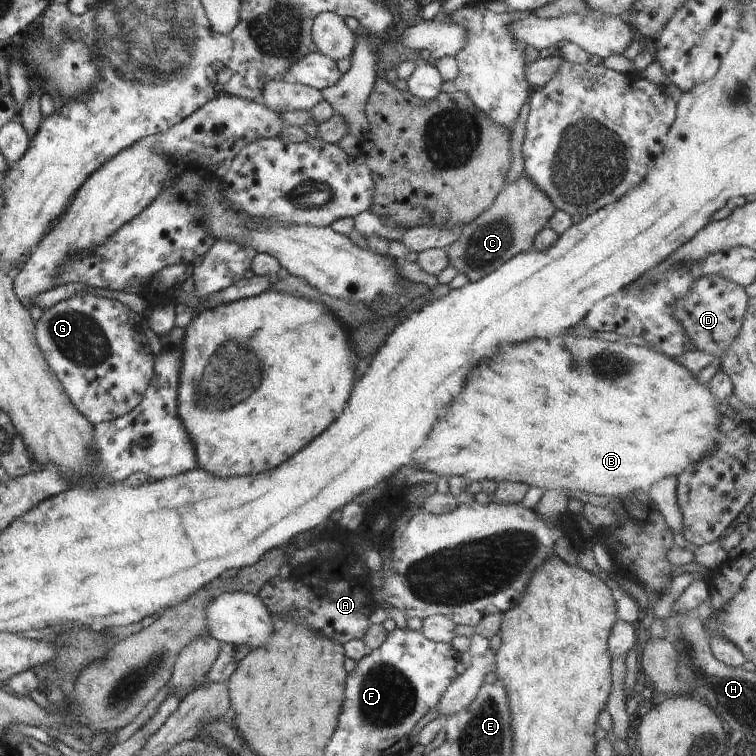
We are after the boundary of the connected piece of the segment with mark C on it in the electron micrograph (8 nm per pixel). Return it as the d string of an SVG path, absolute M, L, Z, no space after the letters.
M526 171L512 184L506 184L504 190L495 196L493 206L480 216L464 225L460 236L446 248L450 266L463 272L470 282L476 282L498 270L513 256L534 250L534 239L555 213L552 201L528 180Z

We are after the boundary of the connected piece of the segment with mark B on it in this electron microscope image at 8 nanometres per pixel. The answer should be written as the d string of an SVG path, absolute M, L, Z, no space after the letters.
M567 332L566 334L562 334L560 336L556 336L556 338L550 338L550 340L542 340L542 339L532 339L526 340L526 342L520 342L520 344L514 344L514 346L504 346L502 348L502 352L500 354L496 354L496 356L492 357L492 360L488 360L486 364L482 364L482 368L478 368L478 374L474 374L472 376L472 380L470 380L470 384L464 388L464 392L458 396L458 400L452 400L450 404L448 404L448 408L444 408L444 414L440 416L440 420L432 426L432 432L428 434L428 440L424 442L424 446L420 446L416 452L414 452L414 456L412 456L412 462L417 469L426 470L426 472L434 472L440 477L451 477L459 476L468 478L468 480L472 482L481 481L490 479L495 484L504 480L506 482L515 482L515 483L526 483L529 487L538 486L538 488L543 488L546 490L562 490L564 492L571 490L574 492L592 492L592 494L598 494L600 496L615 496L617 498L623 498L624 496L631 495L634 490L638 490L638 488L643 488L647 490L649 486L652 486L656 480L660 480L660 478L664 478L664 476L669 475L678 475L682 473L682 470L704 456L704 454L708 454L708 452L712 452L714 448L716 448L717 438L719 437L719 423L720 416L726 412L726 403L720 402L707 386L704 384L700 384L698 382L697 377L692 376L682 364L679 362L674 362L669 356L665 354L659 354L654 350L650 350L650 348L646 348L646 346L635 346L627 344L626 342L607 342L605 340L601 340L597 337L577 337L571 332Z

